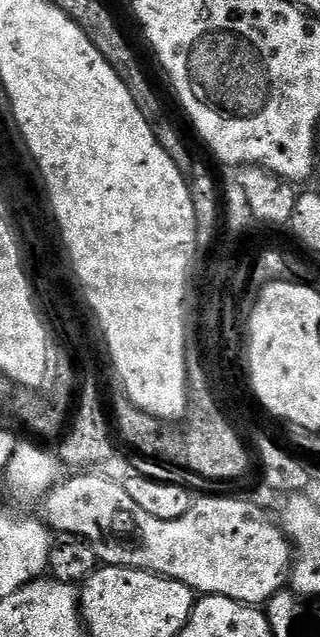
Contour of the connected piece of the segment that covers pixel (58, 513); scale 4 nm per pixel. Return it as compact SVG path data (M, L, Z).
M74 474L71 480L68 480L68 478L63 479L61 483L51 489L50 492L47 492L40 500L40 506L42 506L40 516L55 533L79 536L81 540L87 540L96 550L99 561L101 561L103 565L155 572L157 576L167 576L173 580L184 582L188 587L194 589L195 593L208 596L227 596L233 600L239 600L241 604L252 604L255 606L265 605L266 601L272 599L275 594L283 591L283 589L287 587L288 577L292 572L292 545L281 527L279 527L275 521L273 524L256 505L249 504L246 500L233 500L230 496L206 496L203 500L195 499L193 503L191 503L188 514L183 514L180 518L165 520L164 518L156 518L153 514L146 513L146 511L128 495L125 483L118 483L101 474L95 474L95 476L90 475L94 474Z

